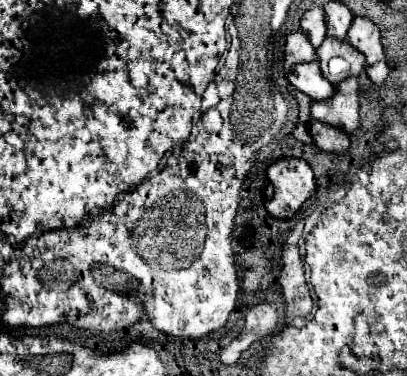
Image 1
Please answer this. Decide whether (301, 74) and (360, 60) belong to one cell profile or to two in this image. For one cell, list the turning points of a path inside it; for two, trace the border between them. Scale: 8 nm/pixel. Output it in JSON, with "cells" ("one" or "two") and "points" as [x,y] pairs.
{"cells":"two","points":[[318,62],[320,69],[324,74],[324,77],[328,79],[328,81],[330,81],[332,85],[335,86]]}

